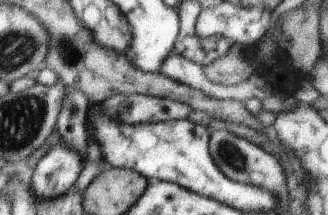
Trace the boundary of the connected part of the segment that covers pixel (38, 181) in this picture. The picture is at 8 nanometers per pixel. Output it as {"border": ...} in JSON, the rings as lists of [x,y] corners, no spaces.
{"border":[[[57,141],[47,153],[42,155],[36,165],[29,182],[29,185],[32,186],[33,195],[37,199],[57,199],[57,197],[65,195],[74,187],[83,167],[83,157],[77,151],[73,151],[65,141]]]}

